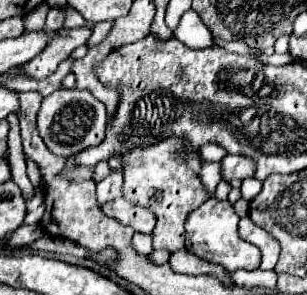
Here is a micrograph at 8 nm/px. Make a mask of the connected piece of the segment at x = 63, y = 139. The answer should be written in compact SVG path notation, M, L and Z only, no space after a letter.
M61 88L53 92L51 96L45 96L41 102L41 110L37 116L39 134L45 142L45 146L63 158L73 156L73 152L81 152L81 148L99 144L105 136L105 124L107 124L107 108L101 100L91 96L87 90L67 90Z

